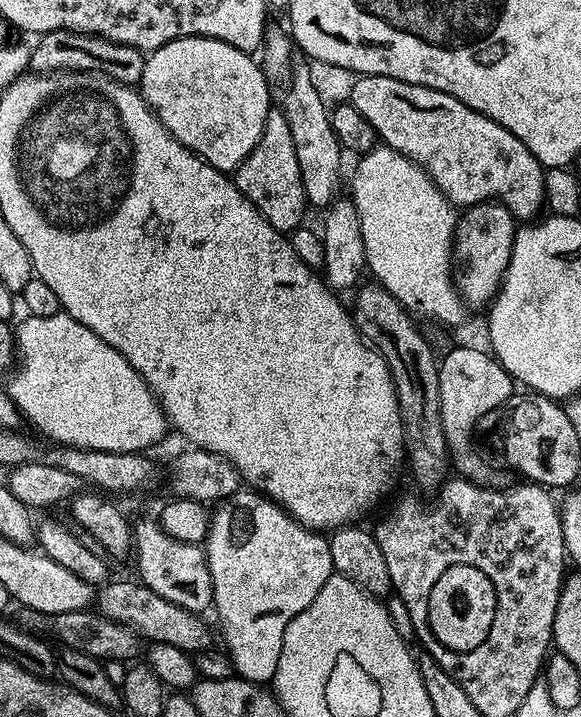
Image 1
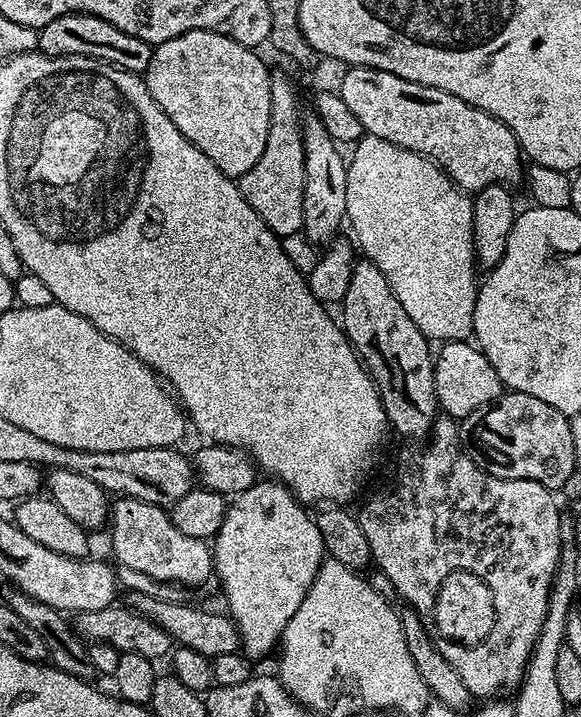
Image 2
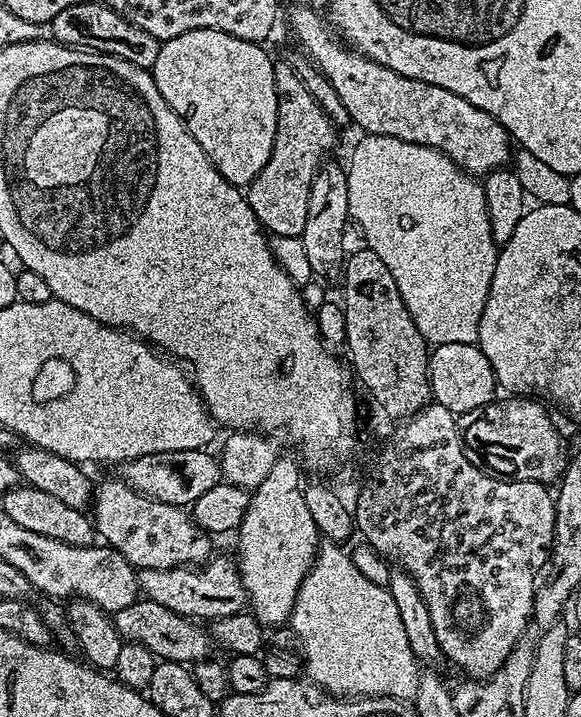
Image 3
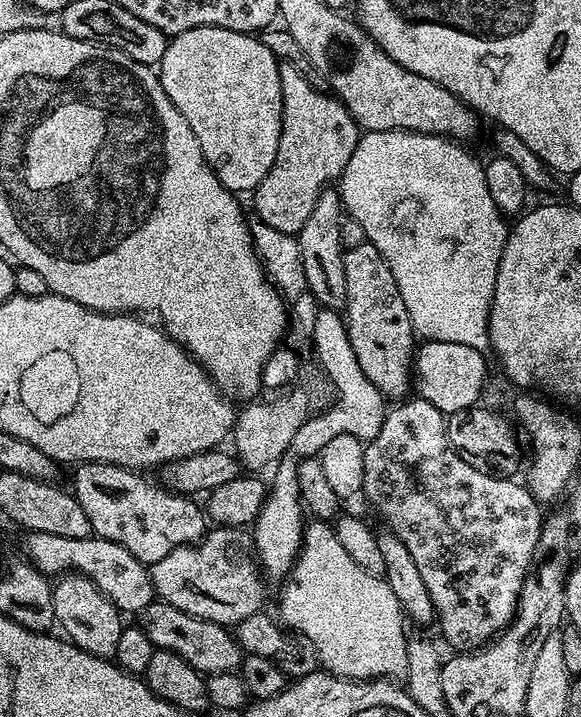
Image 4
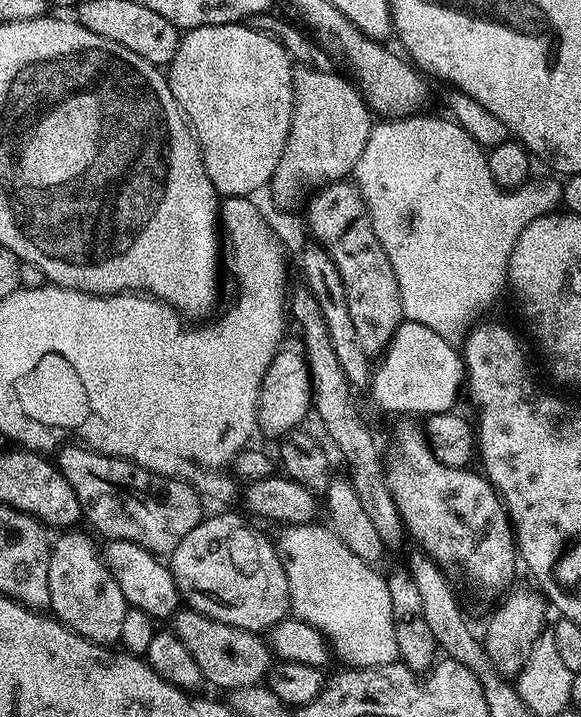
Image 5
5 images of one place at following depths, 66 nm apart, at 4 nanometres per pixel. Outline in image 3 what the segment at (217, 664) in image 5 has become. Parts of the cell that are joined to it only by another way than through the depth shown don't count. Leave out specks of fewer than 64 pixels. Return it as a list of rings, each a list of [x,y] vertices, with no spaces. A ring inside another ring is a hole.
[[[145,598],[137,599],[135,604],[126,606],[126,610],[115,612],[114,623],[124,642],[146,646],[146,650],[150,650],[150,654],[154,654],[157,661],[191,666],[200,660],[209,659],[214,652],[211,639],[205,633],[203,636],[191,619],[179,616],[174,611]]]

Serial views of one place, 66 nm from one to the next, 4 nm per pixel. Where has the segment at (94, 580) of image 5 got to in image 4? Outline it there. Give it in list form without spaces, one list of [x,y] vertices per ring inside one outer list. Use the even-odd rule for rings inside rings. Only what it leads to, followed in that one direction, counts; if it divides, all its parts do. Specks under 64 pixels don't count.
[[[65,573],[53,585],[52,601],[56,624],[66,632],[65,637],[71,643],[79,646],[83,652],[103,659],[115,657],[124,627],[123,617],[116,604],[107,599],[89,579],[80,573]]]

